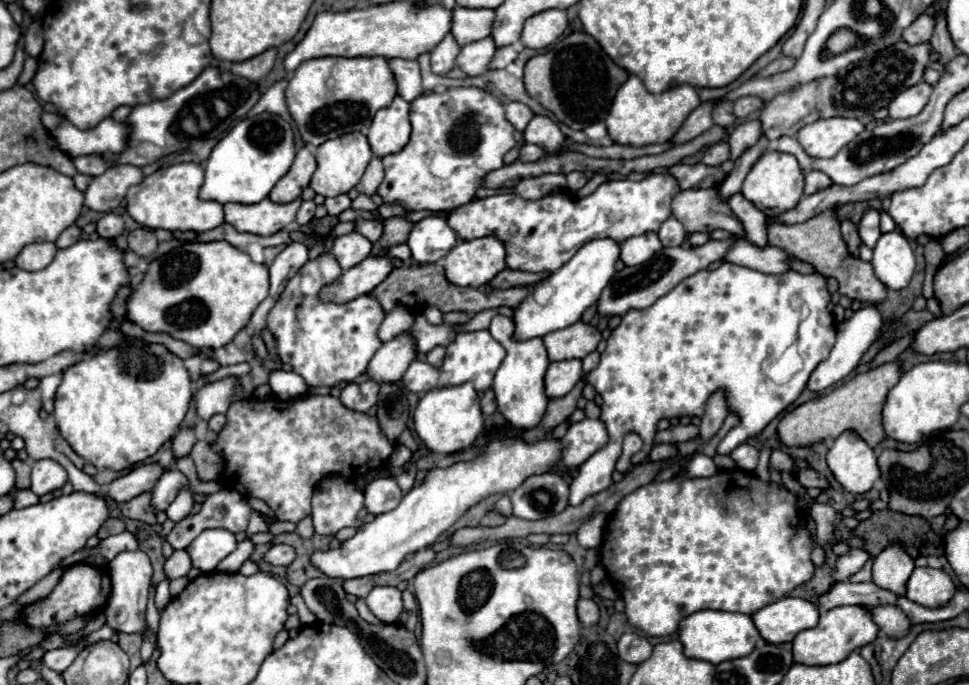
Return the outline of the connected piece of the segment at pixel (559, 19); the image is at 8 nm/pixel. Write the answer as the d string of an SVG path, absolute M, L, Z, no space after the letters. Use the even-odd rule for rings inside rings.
M544 10L526 20L522 30L522 42L524 46L534 50L546 48L566 30L566 26L566 10Z

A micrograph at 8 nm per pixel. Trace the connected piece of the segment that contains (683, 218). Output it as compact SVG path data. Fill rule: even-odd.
M716 188L708 190L682 190L672 200L672 216L680 220L686 232L706 232L710 234L716 228L728 230L734 236L744 236L740 220L734 216L730 206L724 202ZM714 212L714 216L708 216Z

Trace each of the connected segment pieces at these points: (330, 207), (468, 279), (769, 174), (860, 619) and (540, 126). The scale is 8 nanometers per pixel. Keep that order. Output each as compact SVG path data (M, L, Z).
M340 194L340 196L334 196L334 198L326 198L324 206L328 212L334 212L334 214L340 214L344 210L348 210L352 204L352 200L348 198L348 194Z
M494 236L460 240L442 260L442 266L452 284L480 288L506 268L506 250Z
M764 152L748 172L742 186L742 194L766 214L794 208L800 196L804 194L804 174L798 160L792 154L784 154L784 152Z
M836 606L820 614L816 628L802 630L794 638L794 662L808 666L826 666L844 660L850 652L860 650L862 646L874 642L878 636L878 626L872 620L872 614L864 606Z
M534 116L524 132L524 138L528 144L540 146L546 154L560 150L566 140L560 128L548 116Z

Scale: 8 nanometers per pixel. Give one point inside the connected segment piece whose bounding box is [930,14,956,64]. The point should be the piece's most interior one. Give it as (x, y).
(941, 41)

